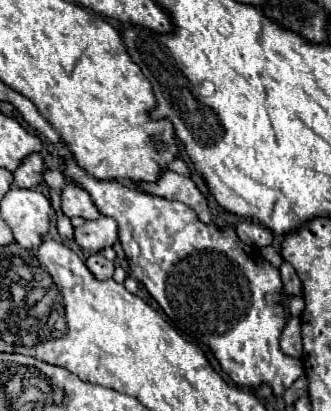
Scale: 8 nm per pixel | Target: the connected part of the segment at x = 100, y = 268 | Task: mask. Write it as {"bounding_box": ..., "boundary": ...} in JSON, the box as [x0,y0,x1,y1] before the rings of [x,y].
{"bounding_box":[87,254,113,280],"boundary":[[[91,254],[89,258],[87,258],[87,266],[89,266],[89,270],[97,276],[97,280],[107,280],[107,278],[111,278],[113,276],[113,262],[111,260],[107,260],[105,256],[101,256],[101,254]]]}

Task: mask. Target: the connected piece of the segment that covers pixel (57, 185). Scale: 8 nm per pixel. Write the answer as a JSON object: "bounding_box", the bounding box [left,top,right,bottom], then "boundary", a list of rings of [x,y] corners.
{"bounding_box":[43,170,65,192],"boundary":[[[45,170],[43,178],[45,178],[47,186],[53,188],[55,192],[61,192],[63,186],[65,186],[65,176],[63,176],[59,170]]]}

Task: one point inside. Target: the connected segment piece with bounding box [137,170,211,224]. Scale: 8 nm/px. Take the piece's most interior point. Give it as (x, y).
(169, 185)

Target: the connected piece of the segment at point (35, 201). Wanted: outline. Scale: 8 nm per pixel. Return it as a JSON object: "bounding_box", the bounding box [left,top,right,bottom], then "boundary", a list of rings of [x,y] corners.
{"bounding_box":[1,188,51,250],"boundary":[[[11,188],[1,200],[1,218],[13,230],[15,242],[27,250],[37,250],[43,242],[43,236],[49,232],[51,226],[51,202],[41,190],[23,190]]]}

